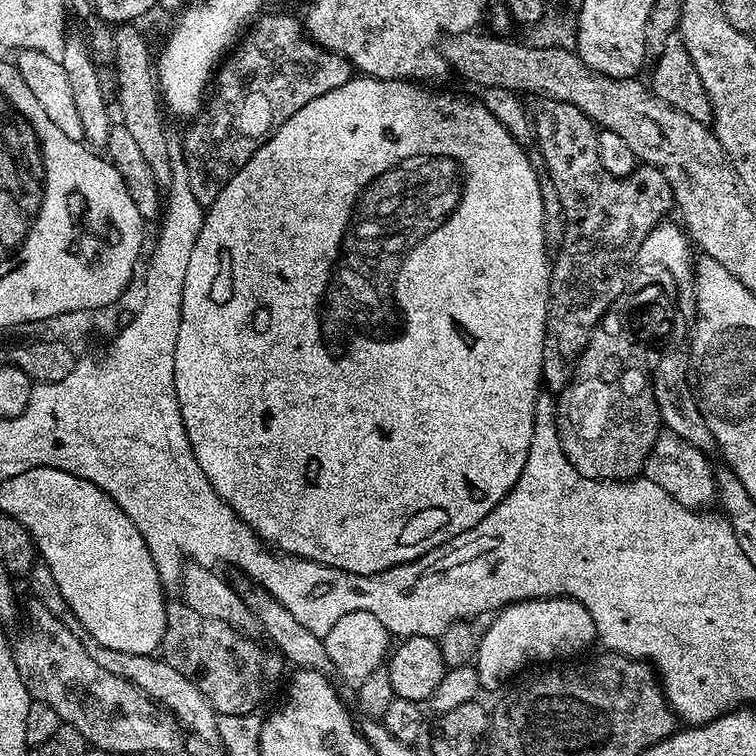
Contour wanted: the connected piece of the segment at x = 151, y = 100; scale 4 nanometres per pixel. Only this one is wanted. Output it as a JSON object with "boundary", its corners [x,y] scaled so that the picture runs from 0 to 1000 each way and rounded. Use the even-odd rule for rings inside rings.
{"boundary":[[[159,34],[151,42],[153,50],[153,65],[149,69],[149,78],[153,79],[153,127],[151,130],[159,135],[159,153],[156,148],[157,163],[167,167],[167,173],[183,188],[183,194],[189,208],[193,209],[194,218],[204,230],[206,242],[213,246],[221,246],[228,239],[225,200],[221,197],[221,188],[225,175],[217,171],[218,144],[214,142],[214,128],[212,115],[206,103],[206,91],[204,89],[204,69],[196,65],[196,58],[190,54],[188,44],[180,38],[180,34]]]}

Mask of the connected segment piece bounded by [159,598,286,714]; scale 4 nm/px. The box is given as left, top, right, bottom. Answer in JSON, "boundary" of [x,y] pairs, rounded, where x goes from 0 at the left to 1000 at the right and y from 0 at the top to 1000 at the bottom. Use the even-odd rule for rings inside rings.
{"boundary":[[[233,791],[233,795],[229,792],[224,798],[220,807],[220,833],[210,861],[214,864],[214,872],[230,881],[235,892],[246,892],[246,897],[251,897],[251,902],[257,902],[257,907],[267,913],[267,918],[287,944],[335,944],[340,940],[339,935],[364,913],[370,893],[374,892],[376,884],[378,885],[378,874],[364,857],[353,851],[343,852],[333,845],[339,844],[316,836],[299,823],[272,817],[243,798],[242,792]]]}

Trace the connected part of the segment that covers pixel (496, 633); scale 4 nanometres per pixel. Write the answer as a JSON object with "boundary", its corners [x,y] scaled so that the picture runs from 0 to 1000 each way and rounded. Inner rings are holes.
{"boundary":[[[753,788],[684,794],[667,800],[651,817],[646,832],[634,837],[627,869],[636,911],[656,910],[667,903],[671,906],[671,899],[702,873],[735,876],[739,874],[735,873],[739,868],[757,868],[761,862],[770,861],[782,847],[790,845],[788,824],[786,817],[780,817],[780,807],[775,807],[770,796],[757,794]]]}

